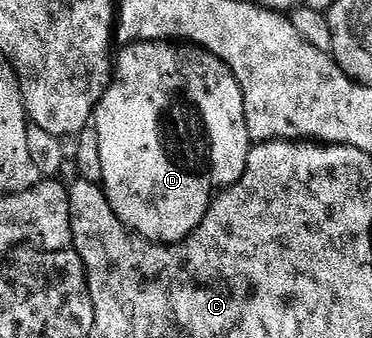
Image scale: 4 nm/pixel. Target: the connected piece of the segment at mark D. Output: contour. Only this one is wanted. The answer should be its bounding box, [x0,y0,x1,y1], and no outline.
[93,41,252,245]

